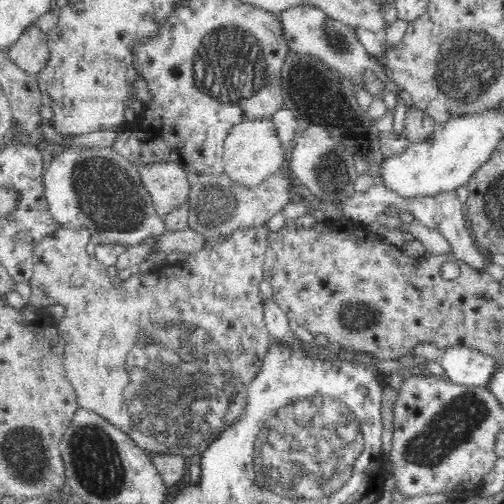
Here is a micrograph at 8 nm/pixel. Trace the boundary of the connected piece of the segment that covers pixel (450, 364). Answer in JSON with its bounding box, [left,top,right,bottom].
[440,346,497,386]

